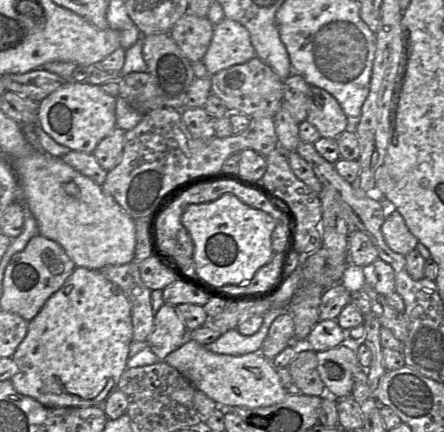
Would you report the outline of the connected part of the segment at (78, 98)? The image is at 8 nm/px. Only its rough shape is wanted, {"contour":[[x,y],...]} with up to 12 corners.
{"contour":[[66,81],[38,103],[38,126],[92,154],[116,127],[116,97]]}

